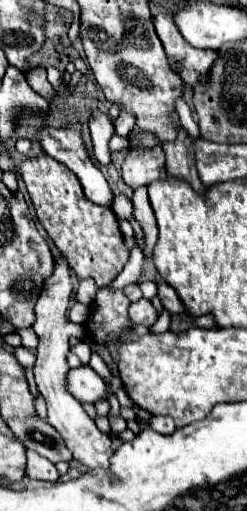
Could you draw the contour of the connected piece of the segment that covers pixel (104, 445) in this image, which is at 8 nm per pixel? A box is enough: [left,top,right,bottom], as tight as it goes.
[33,255,113,469]

